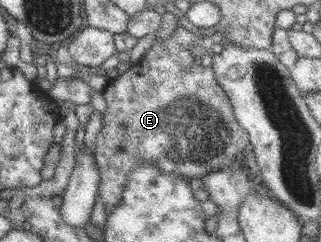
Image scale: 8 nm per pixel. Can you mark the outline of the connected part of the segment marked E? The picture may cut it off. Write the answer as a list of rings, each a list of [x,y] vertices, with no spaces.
[[[175,24],[171,31],[172,33],[170,36],[167,36],[163,41],[153,43],[149,50],[141,56],[137,62],[133,62],[125,72],[118,72],[118,75],[114,79],[105,80],[99,84],[107,109],[103,112],[103,126],[95,137],[92,154],[93,158],[95,158],[97,174],[99,174],[99,183],[97,183],[97,200],[101,200],[104,206],[111,206],[117,203],[119,197],[121,197],[121,189],[123,189],[125,183],[127,183],[127,173],[129,173],[129,171],[131,171],[141,159],[151,161],[151,163],[153,163],[153,165],[165,175],[175,173],[189,182],[191,179],[203,177],[206,174],[209,174],[209,172],[215,172],[221,170],[221,168],[227,168],[227,166],[232,164],[234,160],[241,158],[243,148],[248,144],[248,134],[239,126],[239,124],[237,124],[227,95],[217,84],[213,70],[211,70],[210,67],[203,67],[198,64],[193,55],[194,49],[200,49],[201,44],[203,44],[203,38],[198,37]]]

